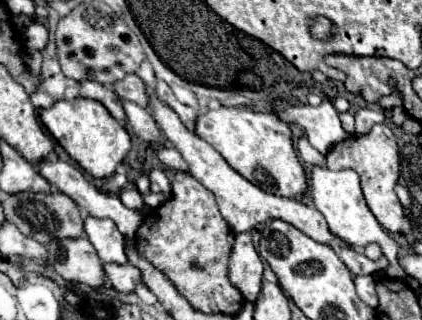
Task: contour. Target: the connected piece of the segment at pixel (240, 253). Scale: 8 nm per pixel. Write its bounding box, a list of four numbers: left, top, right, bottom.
[229,232,263,302]

